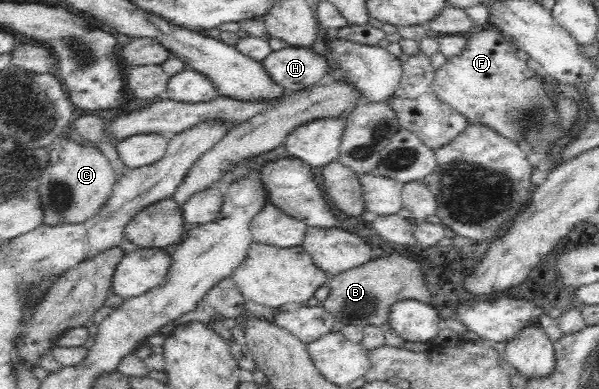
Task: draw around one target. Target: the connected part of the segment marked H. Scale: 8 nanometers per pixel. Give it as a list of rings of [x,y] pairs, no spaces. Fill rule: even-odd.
[[[288,46],[261,60],[268,76],[287,92],[302,91],[330,79],[324,55],[311,48]]]

